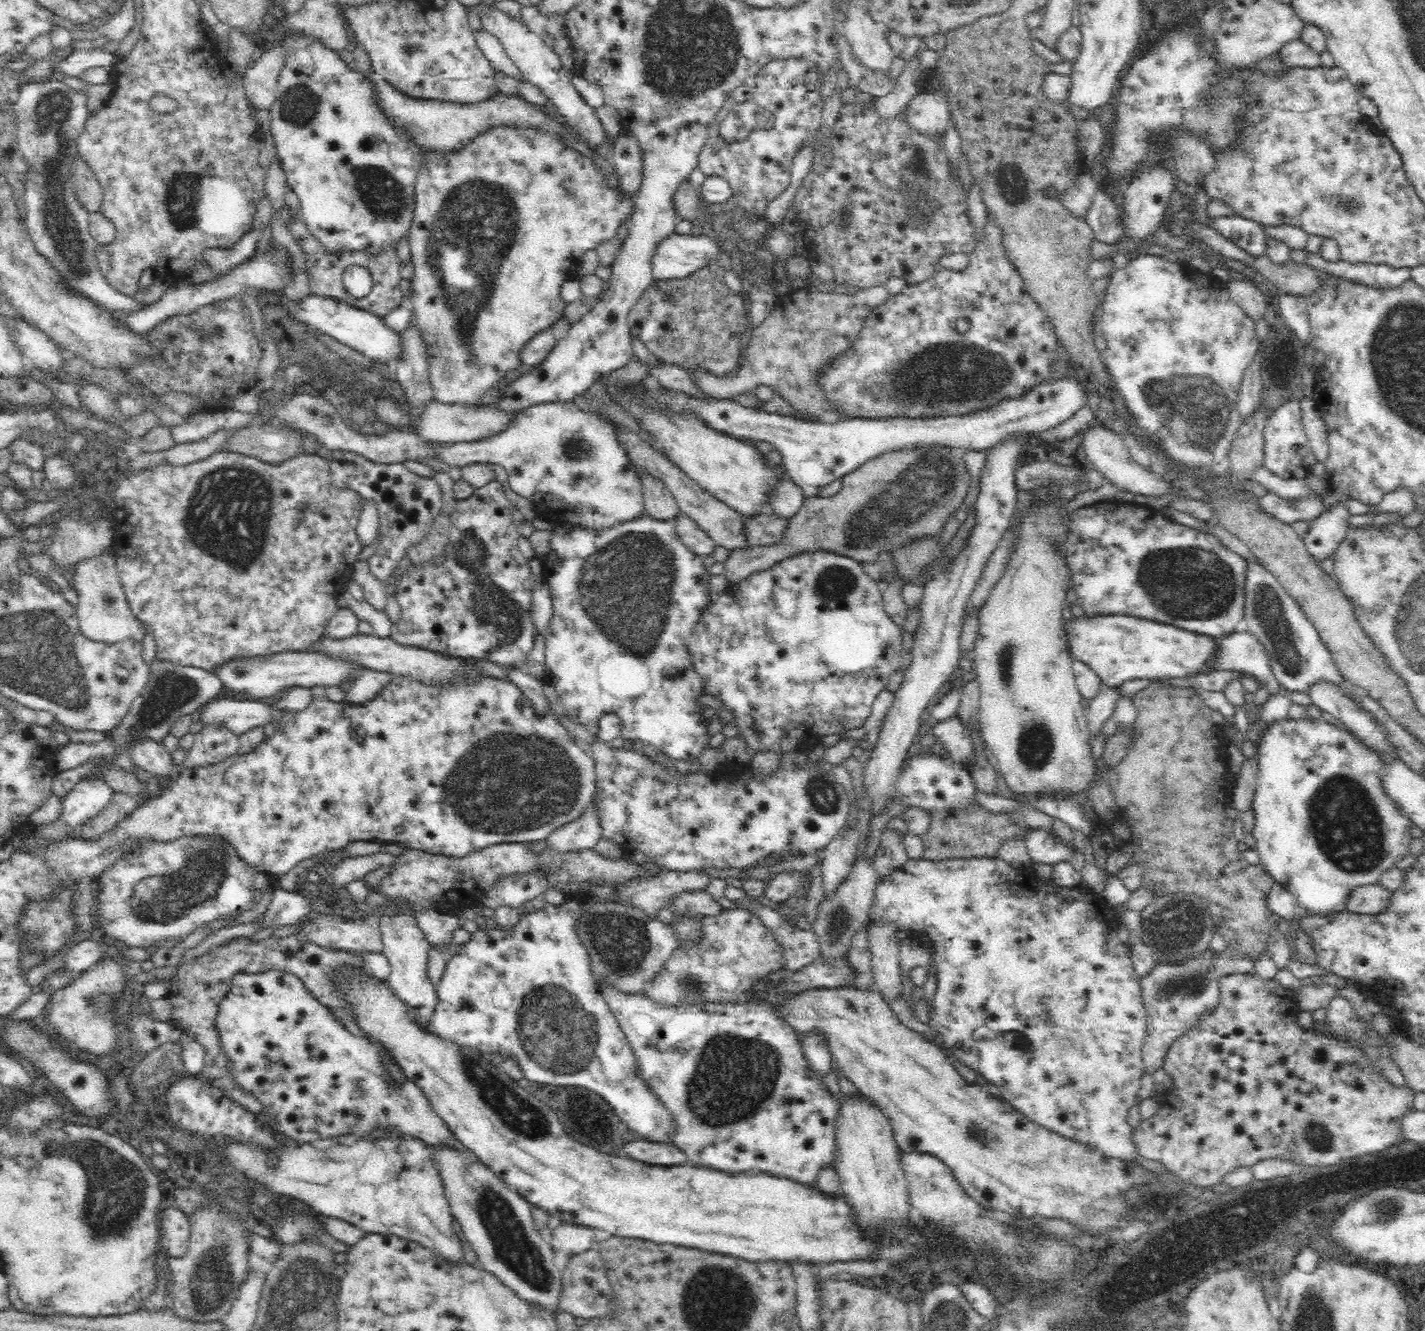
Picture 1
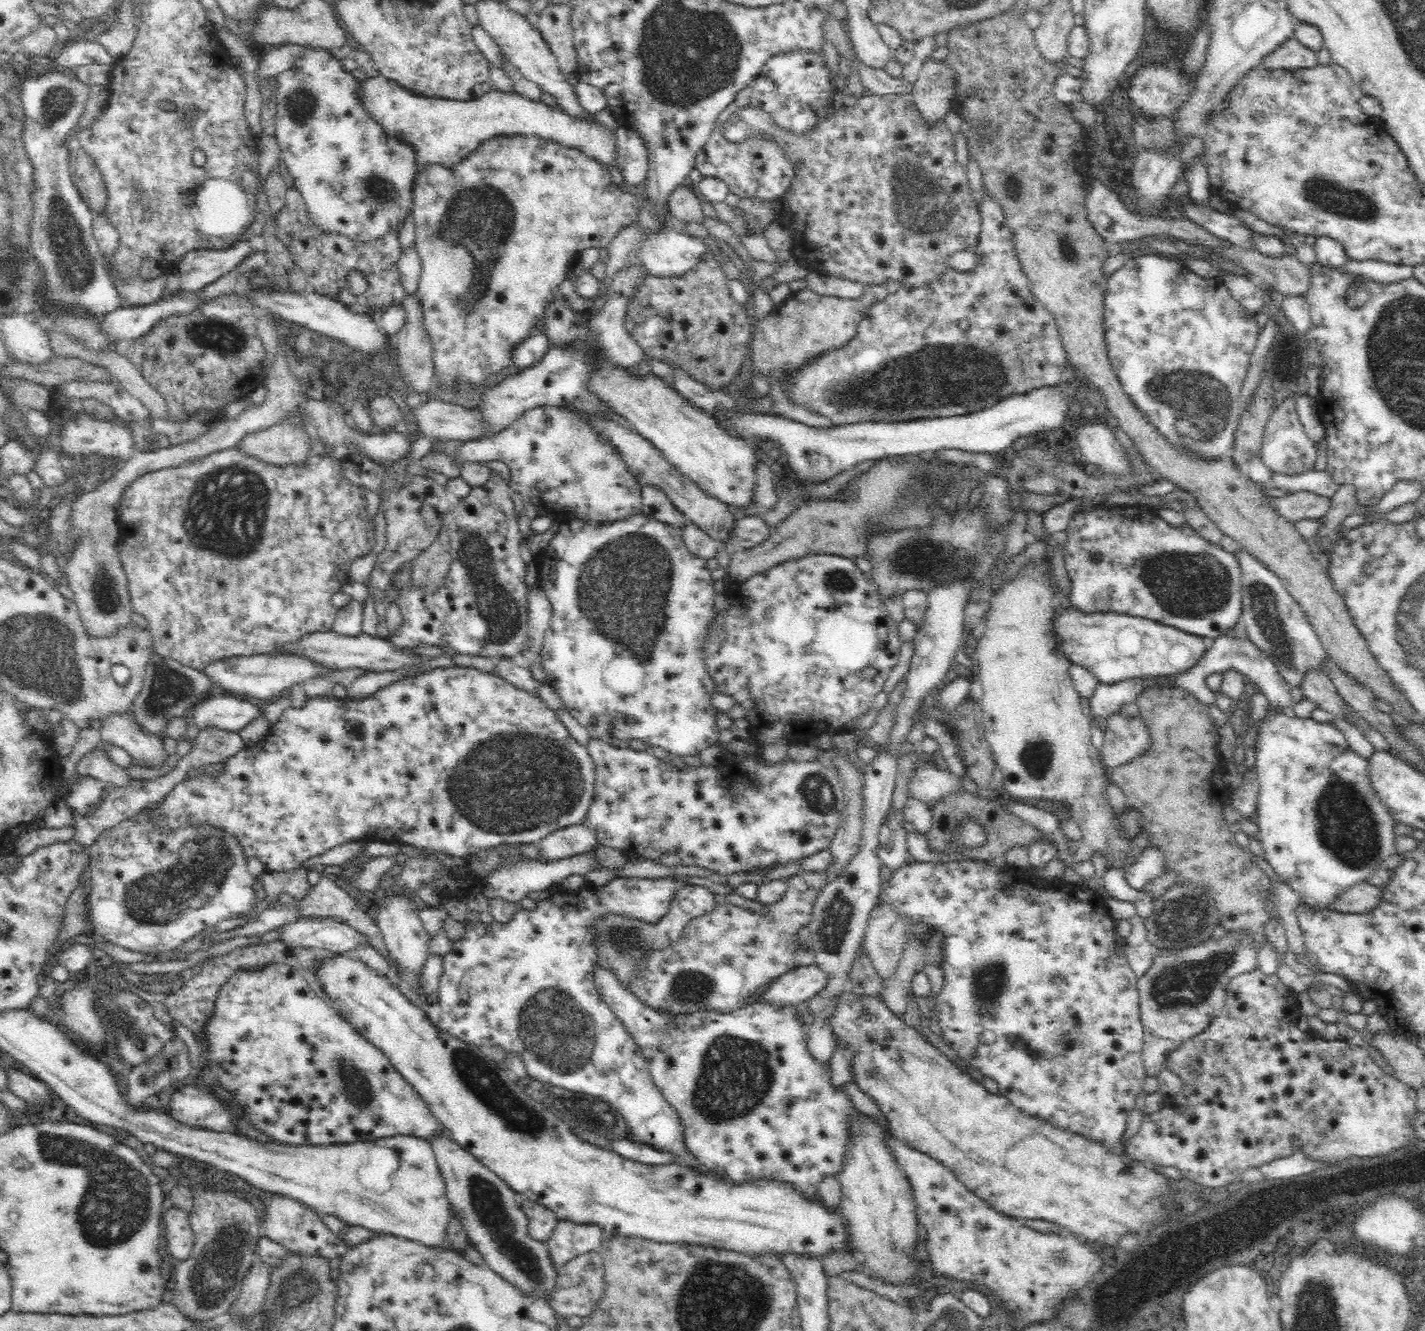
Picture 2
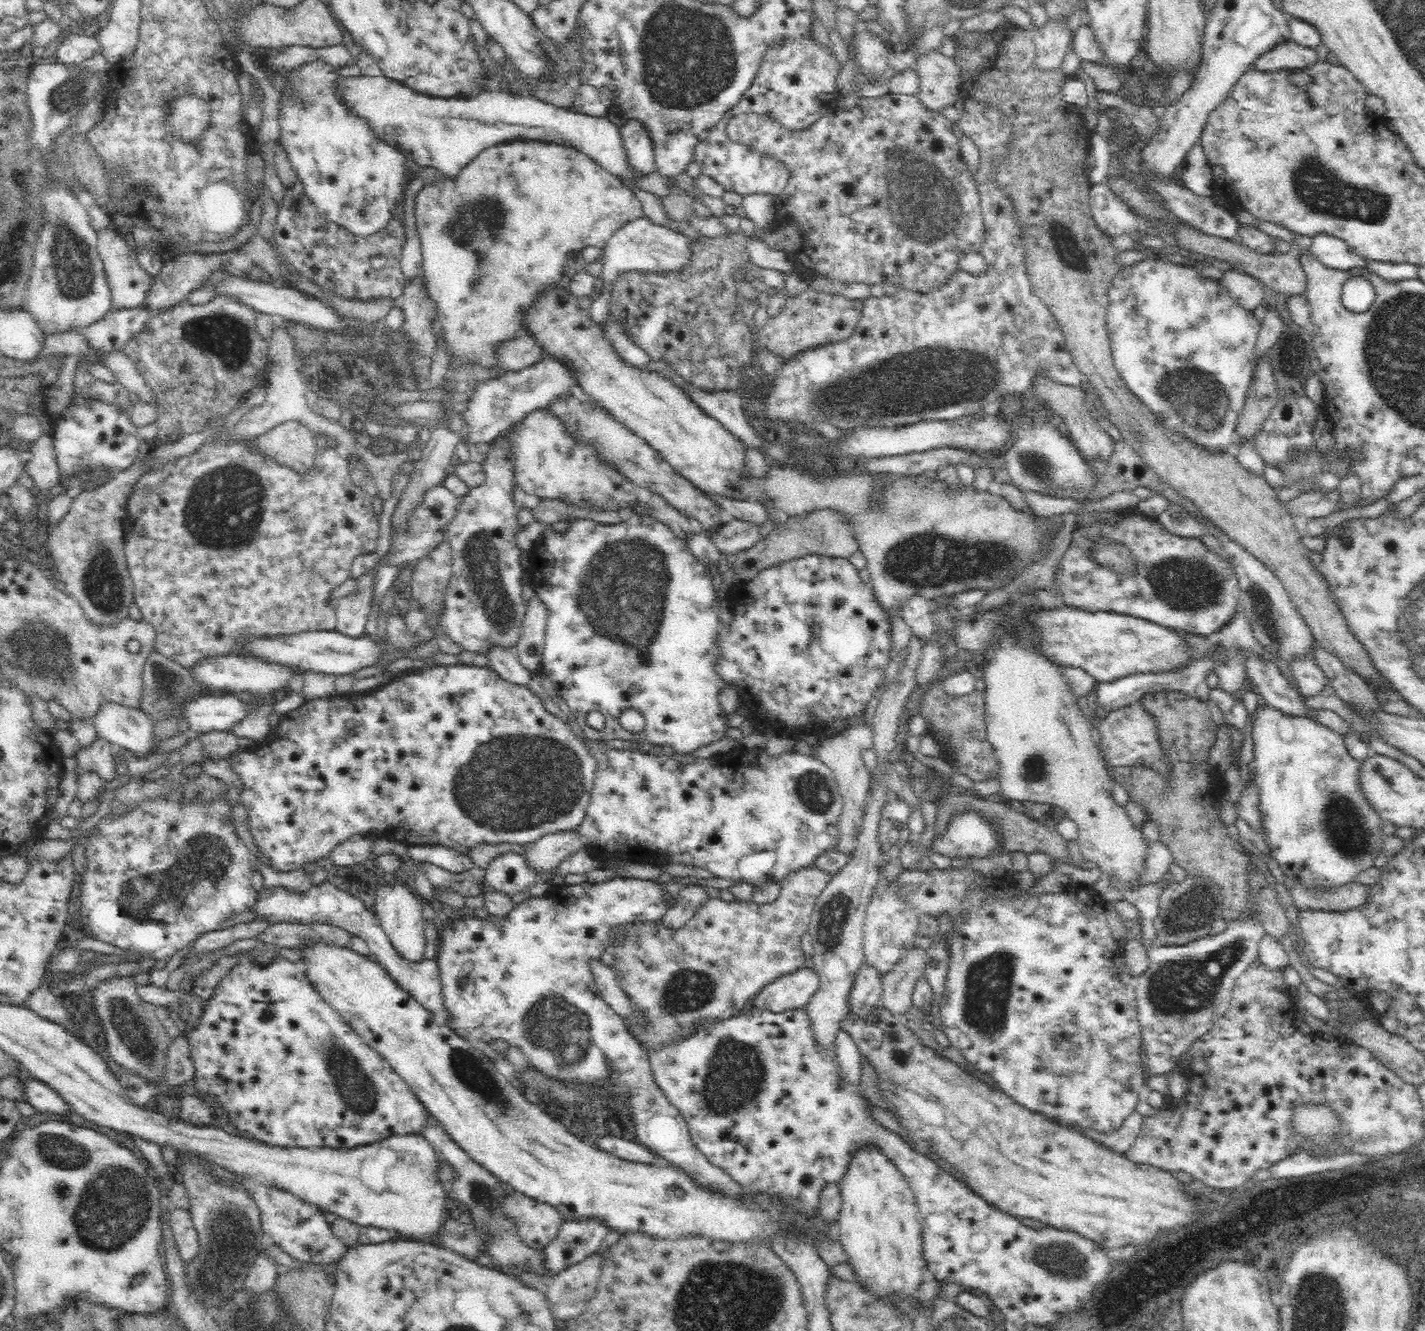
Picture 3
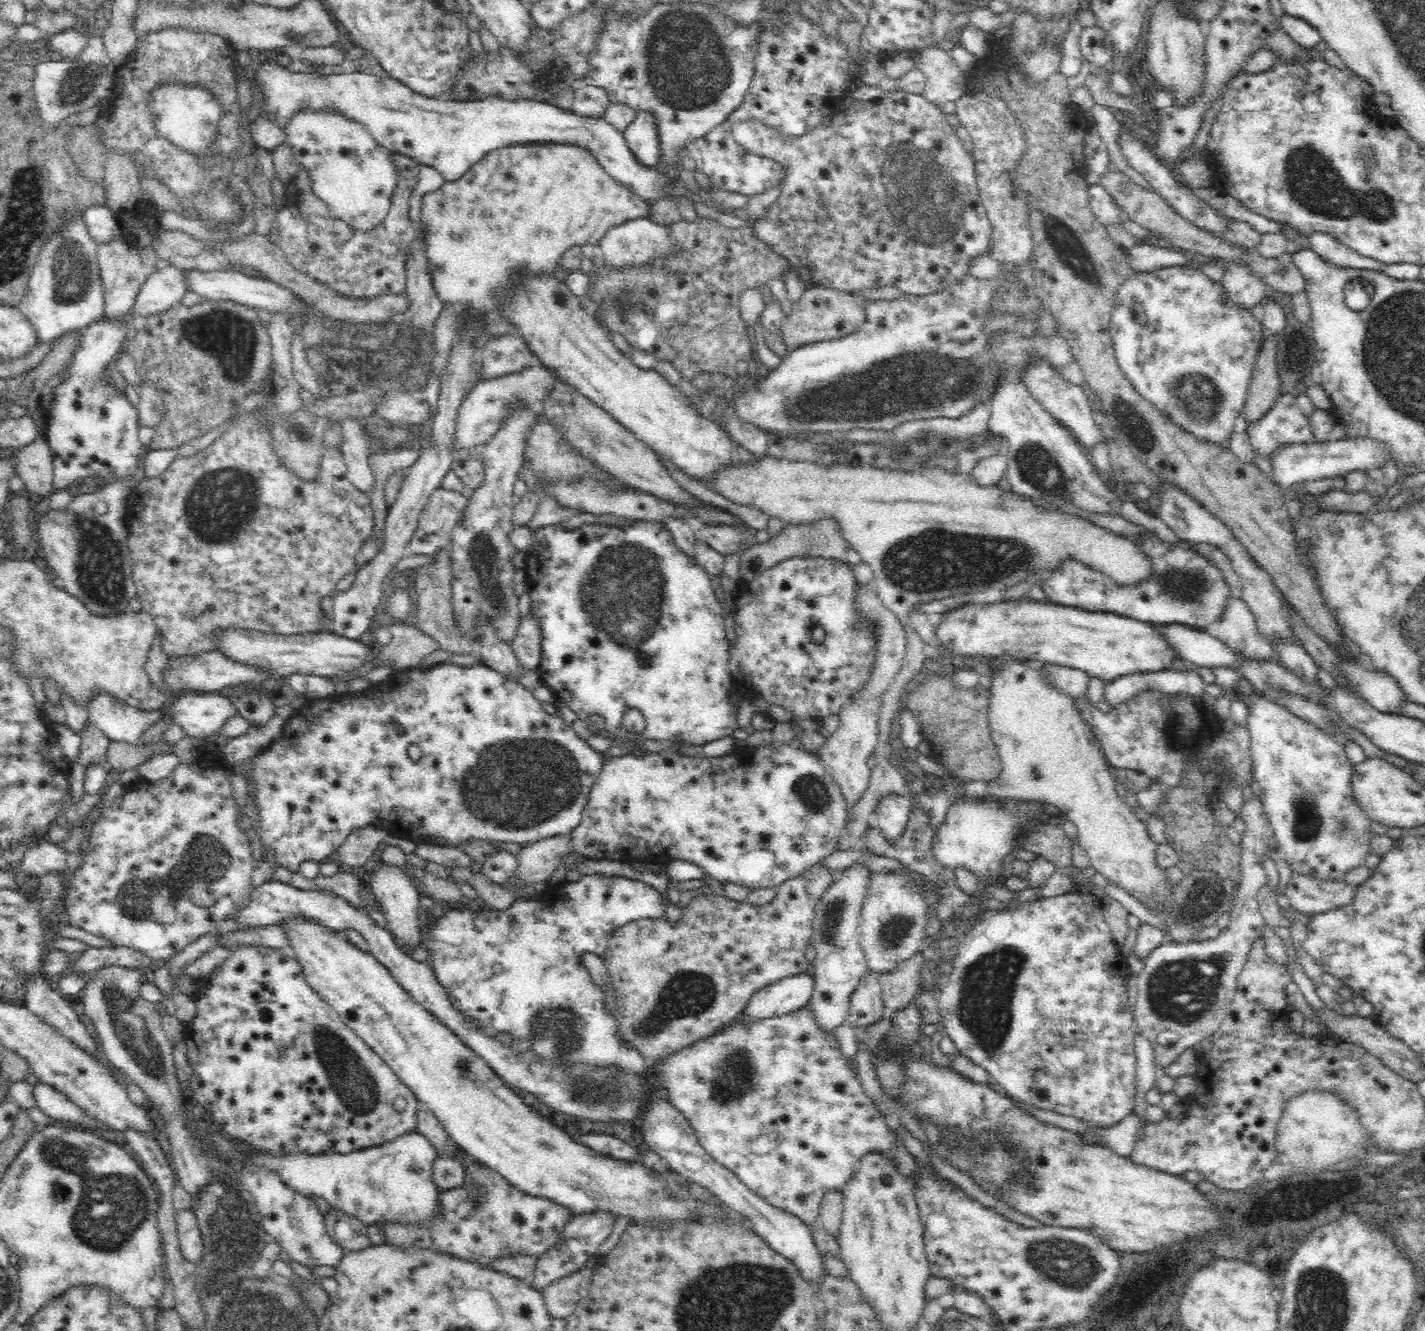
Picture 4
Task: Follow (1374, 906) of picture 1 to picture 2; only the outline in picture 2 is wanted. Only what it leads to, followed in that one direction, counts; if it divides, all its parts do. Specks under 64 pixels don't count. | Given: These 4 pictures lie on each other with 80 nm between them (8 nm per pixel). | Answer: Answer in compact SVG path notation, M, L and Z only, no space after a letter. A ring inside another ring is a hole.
M1358 882L1346 888L1323 909L1337 912L1364 912L1379 900L1379 888L1366 882Z

